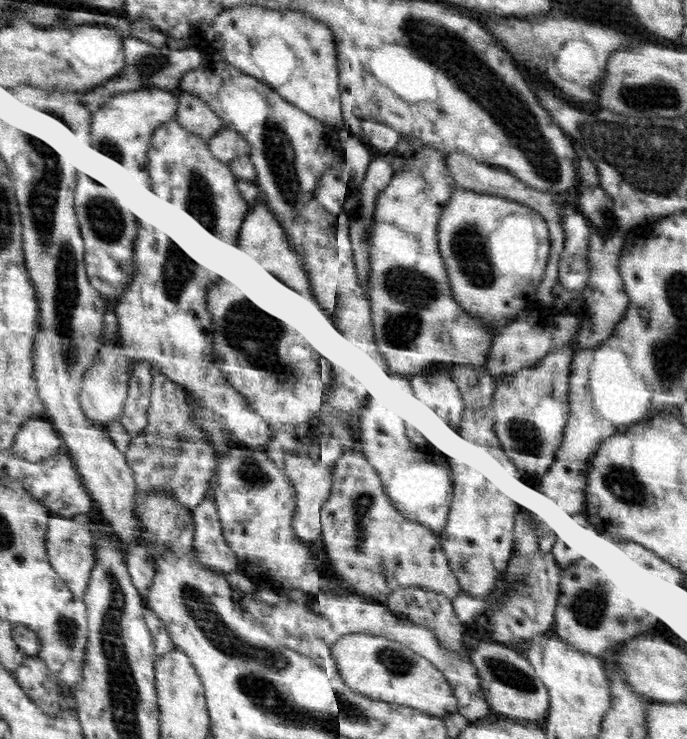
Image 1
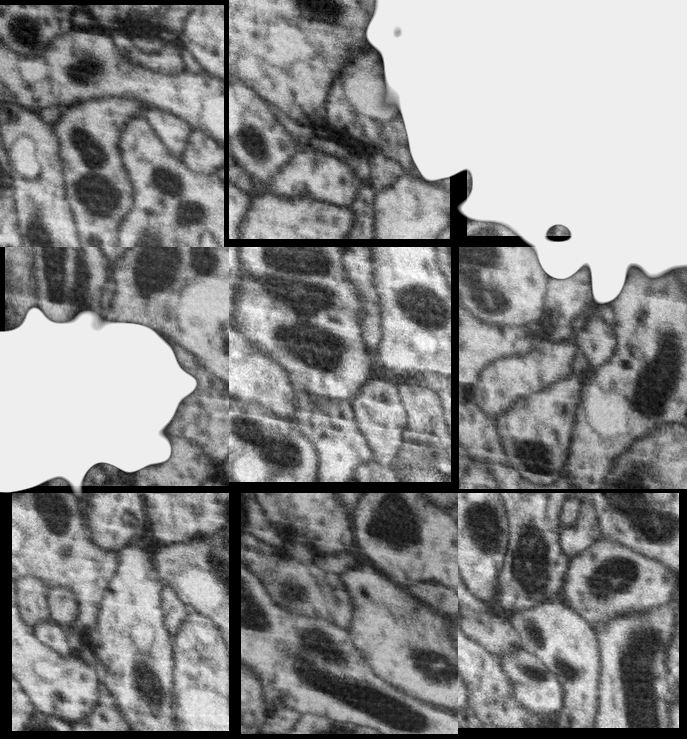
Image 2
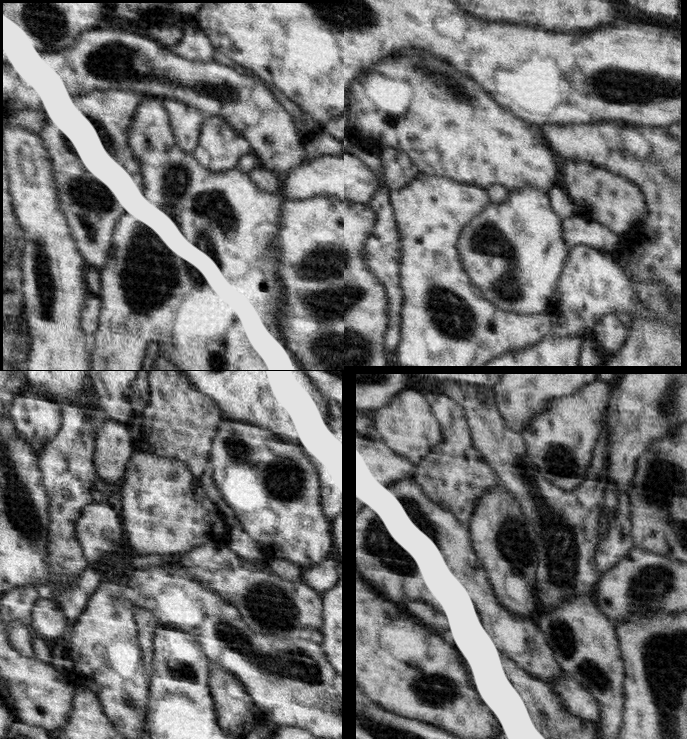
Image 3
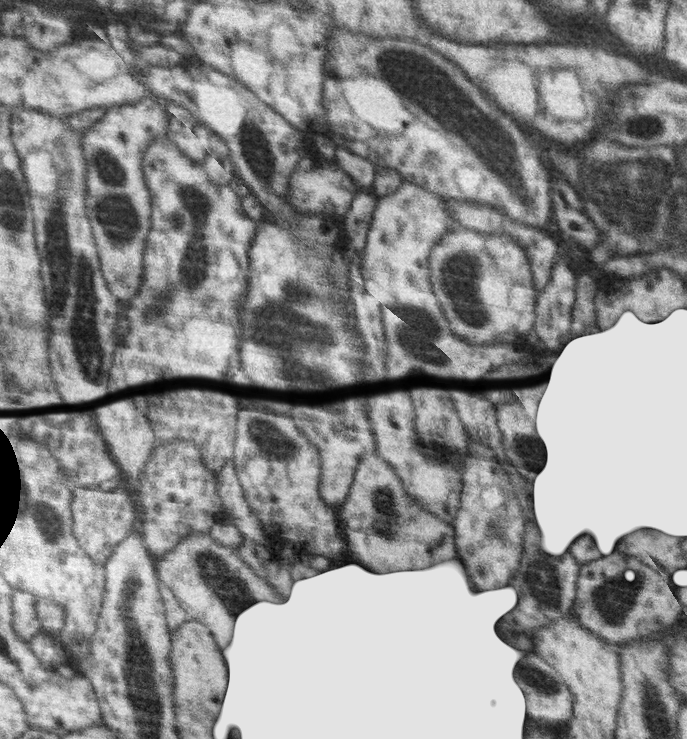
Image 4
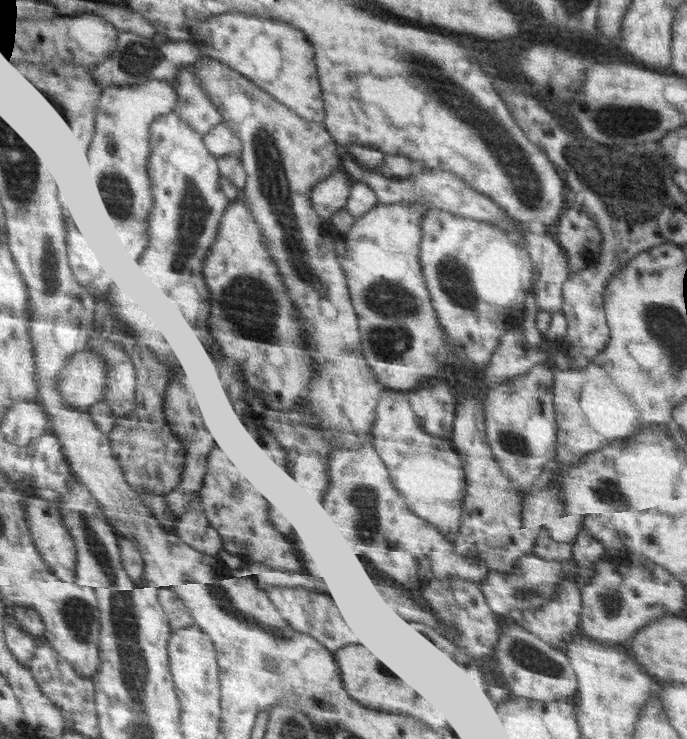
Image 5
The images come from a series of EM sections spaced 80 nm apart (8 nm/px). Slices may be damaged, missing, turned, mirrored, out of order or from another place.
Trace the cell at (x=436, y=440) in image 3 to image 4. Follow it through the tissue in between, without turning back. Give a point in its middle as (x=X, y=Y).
(x=434, y=487)

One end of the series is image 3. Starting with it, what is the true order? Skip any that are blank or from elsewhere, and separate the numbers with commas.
3, 2, 4, 1, 5

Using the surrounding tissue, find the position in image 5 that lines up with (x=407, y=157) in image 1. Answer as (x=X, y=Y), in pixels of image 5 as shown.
(x=394, y=181)

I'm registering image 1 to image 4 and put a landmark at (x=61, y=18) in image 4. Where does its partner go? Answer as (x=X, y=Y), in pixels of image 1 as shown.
(x=59, y=5)

